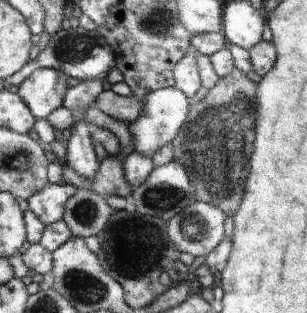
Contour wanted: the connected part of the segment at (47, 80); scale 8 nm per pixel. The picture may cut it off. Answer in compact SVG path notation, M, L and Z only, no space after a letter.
M38 68L19 85L18 95L29 106L36 118L46 118L62 106L64 94L70 87L66 72L52 68Z

